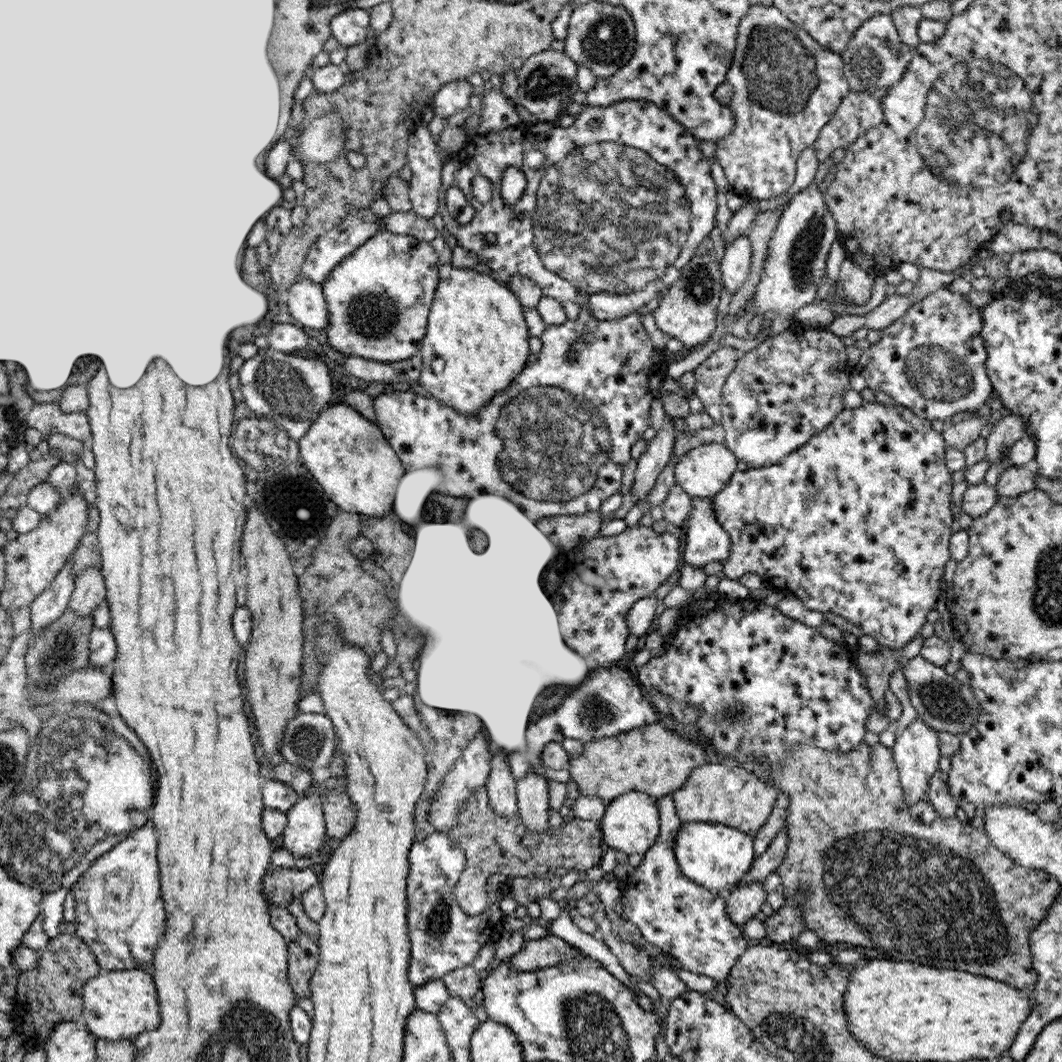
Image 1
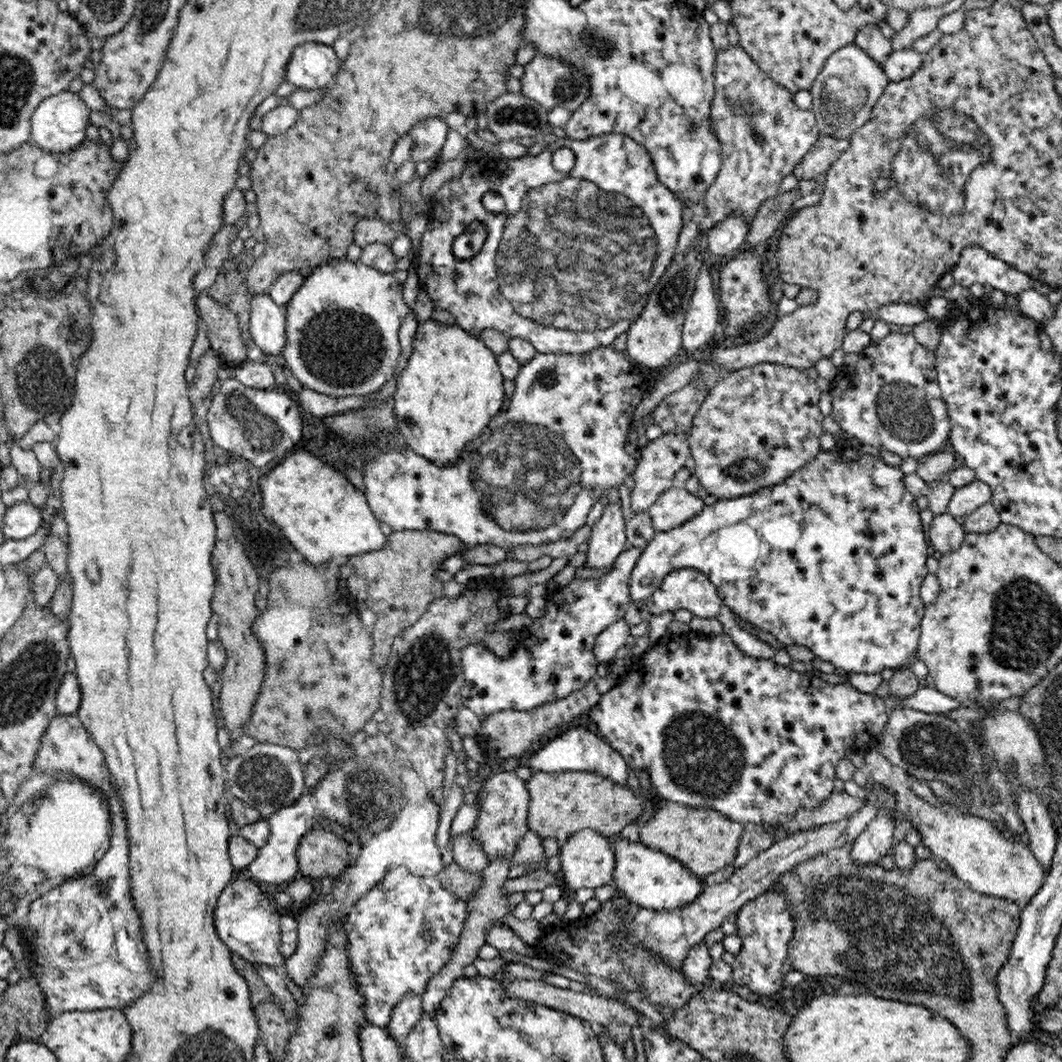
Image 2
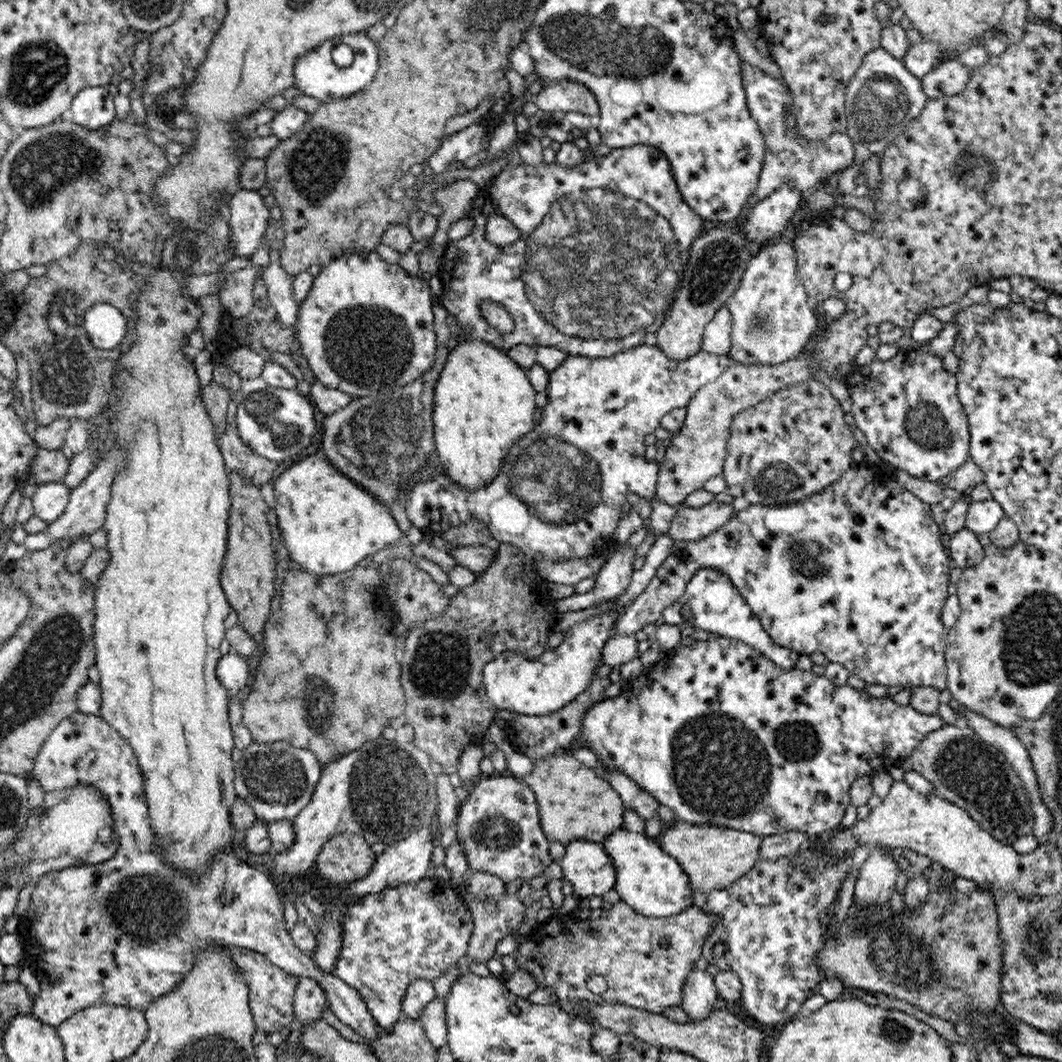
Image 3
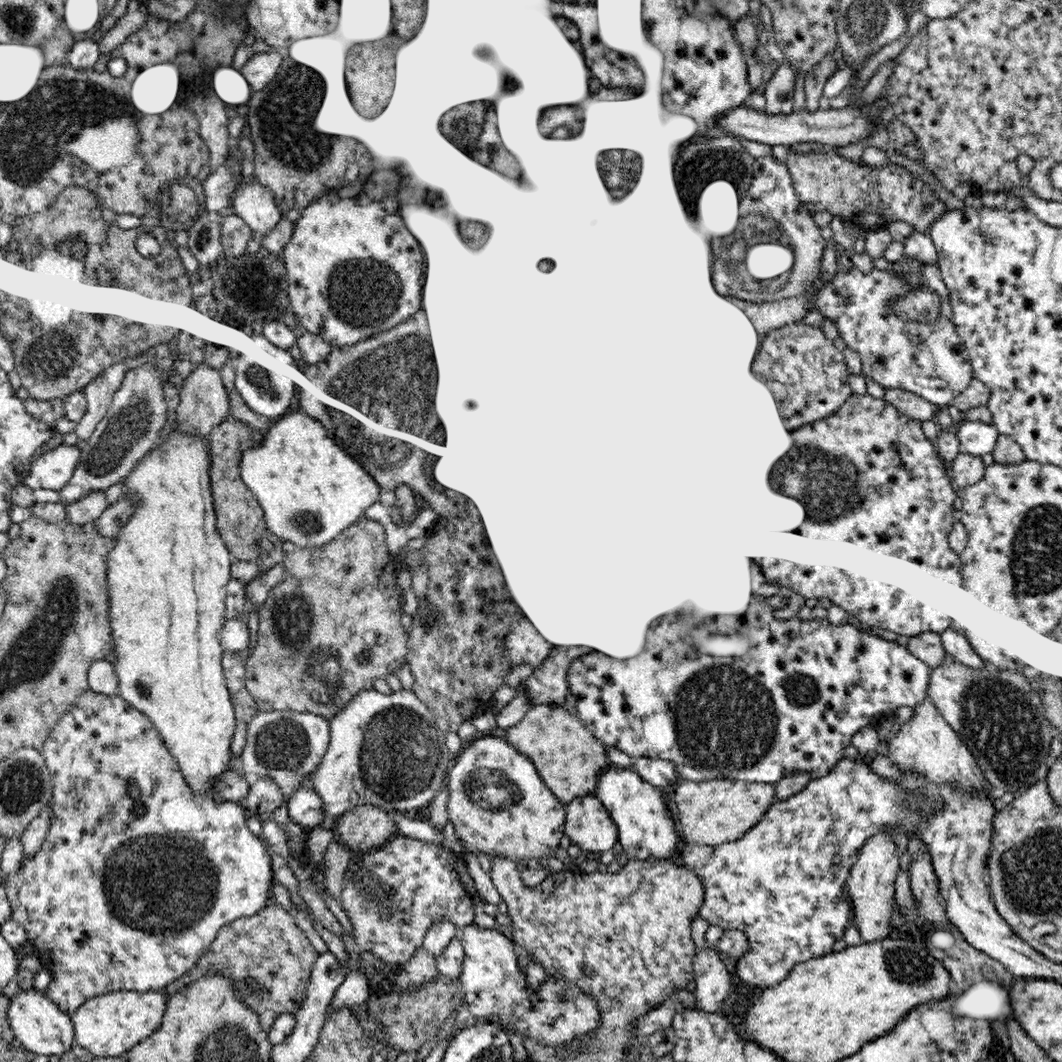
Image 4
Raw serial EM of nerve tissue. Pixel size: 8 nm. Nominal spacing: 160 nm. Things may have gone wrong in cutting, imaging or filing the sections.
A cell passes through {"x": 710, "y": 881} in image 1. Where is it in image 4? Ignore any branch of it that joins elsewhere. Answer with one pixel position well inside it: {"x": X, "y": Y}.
{"x": 647, "y": 832}

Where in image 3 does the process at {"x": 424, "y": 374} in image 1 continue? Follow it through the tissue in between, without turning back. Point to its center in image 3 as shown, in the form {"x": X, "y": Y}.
{"x": 484, "y": 404}

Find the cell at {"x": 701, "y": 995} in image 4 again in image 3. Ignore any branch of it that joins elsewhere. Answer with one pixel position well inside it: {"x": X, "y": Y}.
{"x": 700, "y": 999}

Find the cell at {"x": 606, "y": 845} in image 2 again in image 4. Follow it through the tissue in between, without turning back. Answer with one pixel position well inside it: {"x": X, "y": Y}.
{"x": 589, "y": 824}

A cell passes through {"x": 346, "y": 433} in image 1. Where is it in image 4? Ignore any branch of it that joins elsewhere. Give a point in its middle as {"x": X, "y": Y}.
{"x": 312, "y": 491}

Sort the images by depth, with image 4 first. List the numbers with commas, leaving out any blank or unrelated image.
4, 3, 2, 1

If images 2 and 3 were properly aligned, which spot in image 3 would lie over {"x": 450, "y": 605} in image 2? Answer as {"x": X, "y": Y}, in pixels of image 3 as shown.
{"x": 468, "y": 606}

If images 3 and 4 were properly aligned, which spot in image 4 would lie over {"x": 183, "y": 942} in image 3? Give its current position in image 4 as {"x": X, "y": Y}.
{"x": 194, "y": 917}

